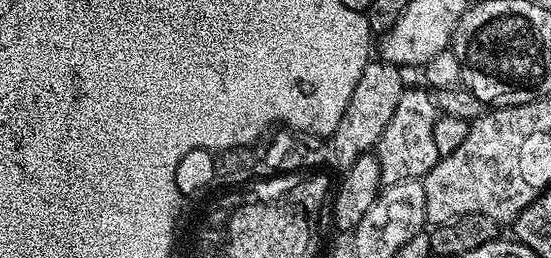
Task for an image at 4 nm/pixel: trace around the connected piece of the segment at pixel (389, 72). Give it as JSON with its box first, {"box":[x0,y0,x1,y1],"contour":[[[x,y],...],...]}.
{"box":[332,59,404,170],"contour":[[[381,59],[366,62],[360,83],[356,83],[356,91],[352,91],[352,99],[348,99],[348,107],[344,107],[344,115],[340,115],[340,123],[336,123],[332,138],[334,161],[339,165],[339,170],[352,167],[360,155],[371,152],[377,146],[380,135],[384,135],[384,127],[388,127],[392,114],[396,112],[396,103],[400,103],[404,88],[402,73],[399,66],[389,65]]]}

